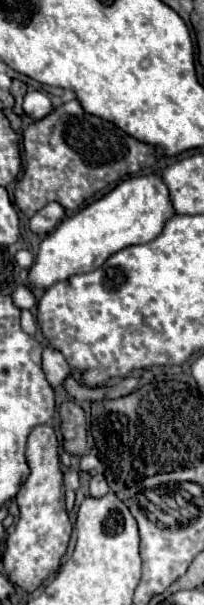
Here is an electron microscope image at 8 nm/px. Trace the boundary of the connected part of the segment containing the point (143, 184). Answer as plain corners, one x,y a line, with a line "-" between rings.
143,175
121,181
111,193
87,205
77,215
63,219
39,245
37,261
31,265
27,281
31,287
47,289
71,275
95,271
115,251
131,243
149,243
159,235
163,223
173,215
169,191
161,177

